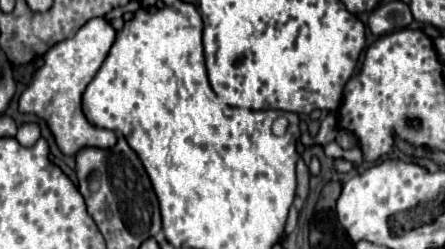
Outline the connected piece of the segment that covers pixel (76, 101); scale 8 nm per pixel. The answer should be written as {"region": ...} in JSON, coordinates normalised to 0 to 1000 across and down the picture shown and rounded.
{"region":[[[207,68],[175,116],[162,157],[126,173],[103,221],[99,261],[81,285],[76,325],[45,382],[45,446],[94,470],[126,550],[126,574],[144,622],[171,622],[184,590],[256,590],[261,534],[247,518],[211,510],[184,454],[184,373],[207,325],[225,261],[234,253],[252,173],[261,165],[261,116],[234,68]]]}

